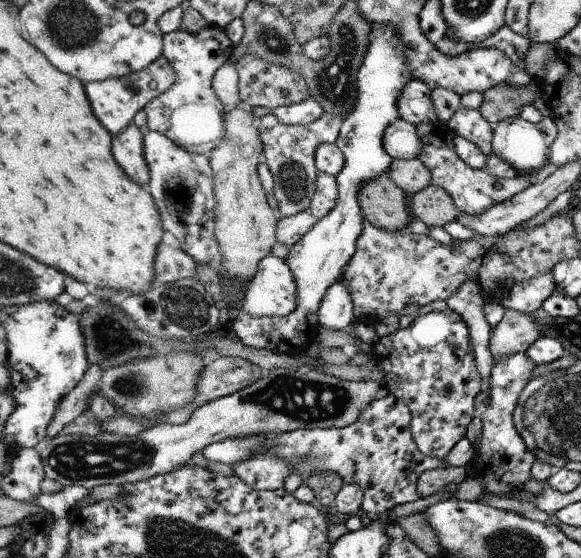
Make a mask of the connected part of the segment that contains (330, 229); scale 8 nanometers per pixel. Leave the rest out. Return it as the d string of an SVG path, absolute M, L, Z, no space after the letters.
M375 25L370 31L371 38L359 69L359 93L353 111L342 121L342 129L337 144L342 148L346 166L336 175L339 197L335 209L322 217L301 239L289 248L286 262L298 286L297 308L291 315L267 316L259 319L239 309L232 318L231 334L251 349L266 349L276 354L303 354L317 342L319 333L318 312L326 297L327 290L342 278L345 267L354 257L357 241L362 235L364 214L359 193L367 181L383 175L392 165L392 157L383 149L383 131L389 123L399 119L397 103L403 87L411 79L407 69L407 57L403 53L403 41L393 25Z

